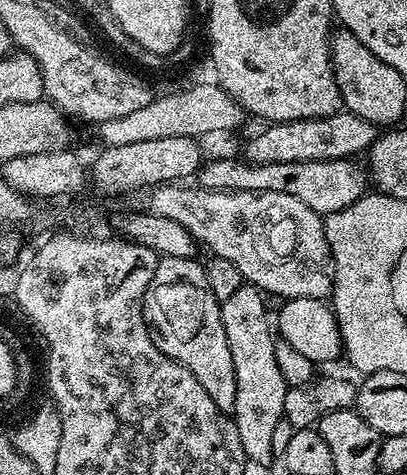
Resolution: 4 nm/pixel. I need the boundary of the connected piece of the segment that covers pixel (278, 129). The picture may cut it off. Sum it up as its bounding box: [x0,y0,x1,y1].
[245,111,380,164]

